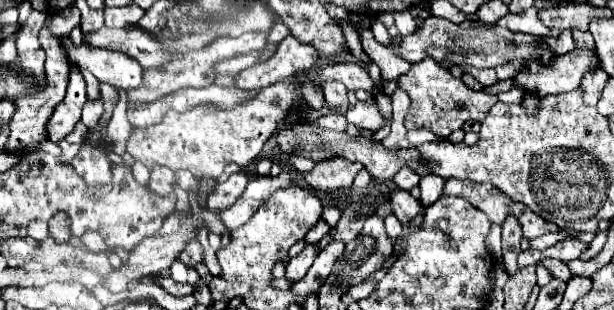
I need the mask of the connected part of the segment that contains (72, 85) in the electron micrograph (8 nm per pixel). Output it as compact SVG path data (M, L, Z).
M72 69L66 97L56 107L54 115L48 121L50 141L58 143L74 129L74 125L80 121L80 113L82 113L84 103L86 103L86 81L78 69Z

